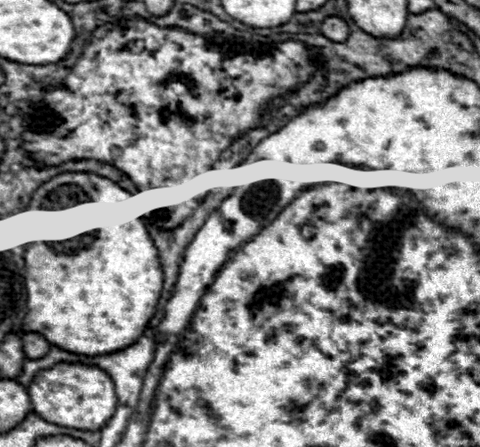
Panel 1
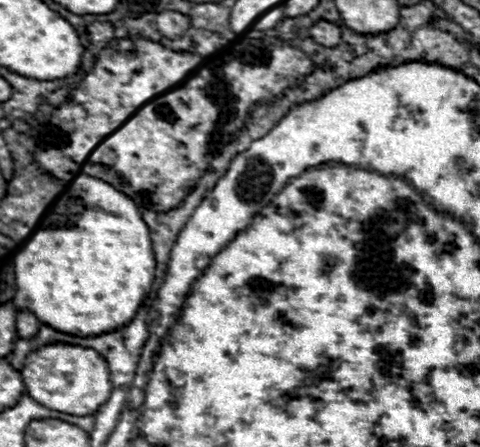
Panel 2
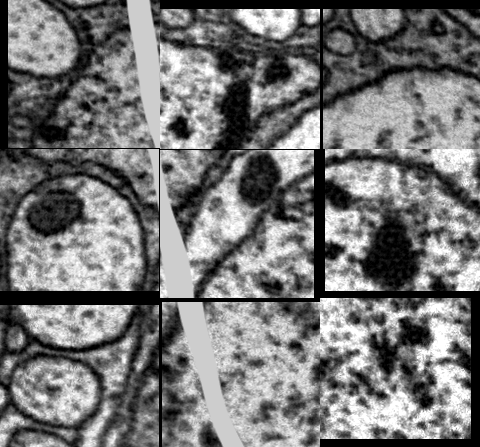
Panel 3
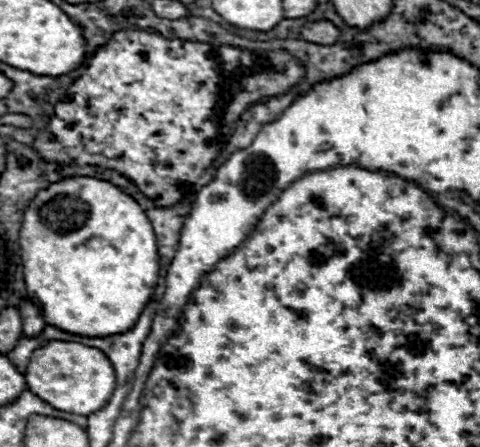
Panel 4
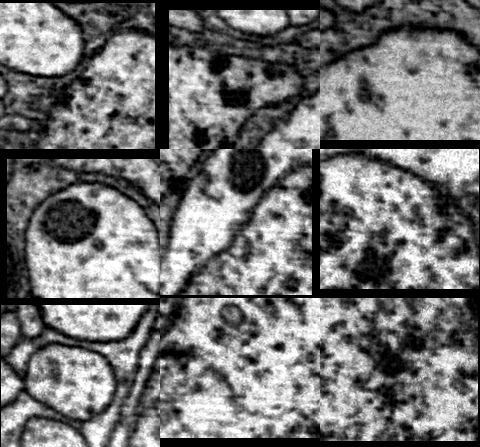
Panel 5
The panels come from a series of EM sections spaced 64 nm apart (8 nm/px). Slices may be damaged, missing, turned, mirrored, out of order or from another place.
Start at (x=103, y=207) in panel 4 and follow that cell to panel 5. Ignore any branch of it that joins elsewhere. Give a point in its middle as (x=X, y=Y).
(x=94, y=260)

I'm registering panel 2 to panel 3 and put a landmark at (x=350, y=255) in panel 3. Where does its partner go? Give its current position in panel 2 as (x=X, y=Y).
(x=333, y=262)

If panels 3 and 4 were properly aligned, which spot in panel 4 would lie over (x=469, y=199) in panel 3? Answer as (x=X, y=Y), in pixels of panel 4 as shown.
(x=449, y=211)

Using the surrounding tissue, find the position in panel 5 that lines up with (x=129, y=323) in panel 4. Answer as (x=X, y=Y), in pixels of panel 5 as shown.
(x=130, y=329)

